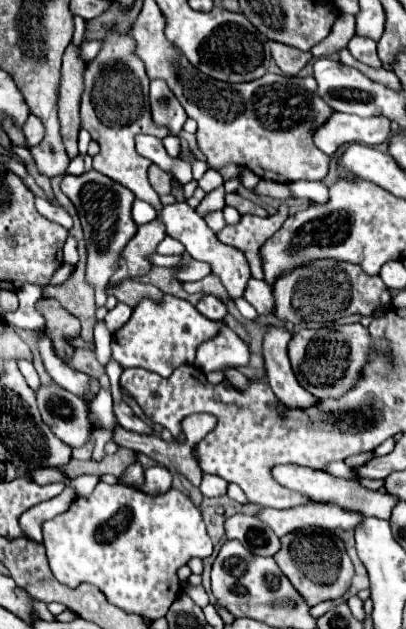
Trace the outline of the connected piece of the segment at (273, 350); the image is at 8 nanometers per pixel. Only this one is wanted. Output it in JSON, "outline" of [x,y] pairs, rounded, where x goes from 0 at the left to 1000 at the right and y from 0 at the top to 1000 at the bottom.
{"outline":[[[663,518],[648,531],[648,585],[658,607],[702,645],[776,645],[786,636],[736,614],[717,588],[707,569],[707,547],[717,534],[722,531],[697,518]]]}

